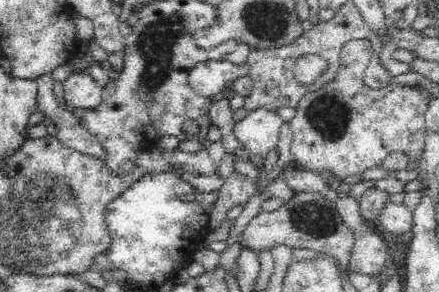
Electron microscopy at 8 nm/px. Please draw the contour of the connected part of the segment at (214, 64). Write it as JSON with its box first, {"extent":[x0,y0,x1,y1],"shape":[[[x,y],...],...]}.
{"extent":[188,61,249,97],"shape":[[[208,61],[199,62],[188,75],[191,88],[202,97],[219,94],[228,81],[241,76],[249,76],[249,64],[235,65],[231,62]]]}

